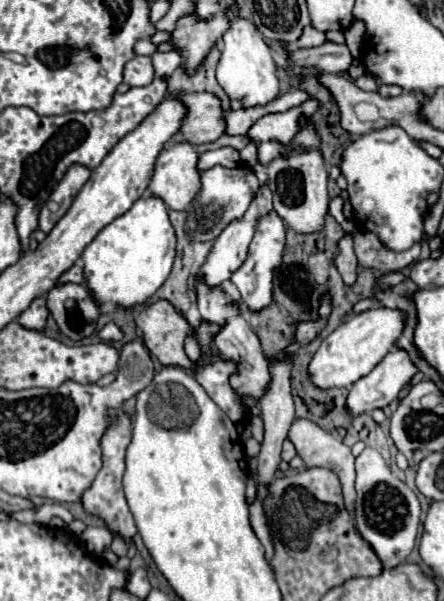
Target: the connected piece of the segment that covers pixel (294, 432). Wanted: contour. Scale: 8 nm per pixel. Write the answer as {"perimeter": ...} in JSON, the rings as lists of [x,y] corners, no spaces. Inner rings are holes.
{"perimeter":[[[297,418],[291,428],[289,428],[289,434],[287,438],[293,442],[293,446],[297,448],[297,454],[301,456],[301,460],[305,462],[305,466],[313,468],[313,466],[323,466],[323,468],[329,468],[333,470],[339,480],[341,480],[341,488],[343,488],[343,500],[345,500],[345,506],[349,510],[349,514],[353,516],[355,514],[355,456],[351,454],[351,448],[335,434],[319,428],[315,422],[311,420],[303,420],[303,418]]]}

